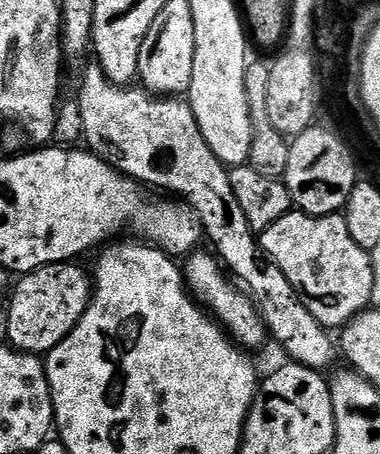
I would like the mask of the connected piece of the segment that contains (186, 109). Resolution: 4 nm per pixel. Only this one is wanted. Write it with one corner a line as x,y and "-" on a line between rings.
98,63
90,64
84,72
84,85
80,88
80,124
84,127
84,140
89,144
85,145
100,159
108,161
117,172
123,172
128,179
144,186
153,184
164,191
161,193
171,194
183,203
189,204
196,217
200,219
207,243
213,244
211,247
221,265
246,289
247,295
256,305
256,311
260,313
267,335
271,339
273,336
284,347
284,352
288,355
285,357
308,368
325,370
324,368
330,367
336,356
338,360
338,348
333,337
332,340
328,337
331,336
329,329
323,328
318,318
314,318
314,314
306,310
290,278
286,278
286,274
282,274
278,266
264,253
257,233
250,230
250,222
246,222
246,214
242,214
242,206
238,206
238,198
234,198
234,186
230,186
228,177
229,169
213,154
206,138
202,138
202,130
198,130
192,105
180,98
153,96
140,86
112,84

